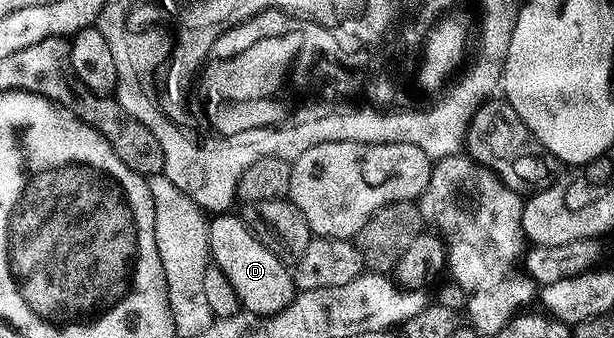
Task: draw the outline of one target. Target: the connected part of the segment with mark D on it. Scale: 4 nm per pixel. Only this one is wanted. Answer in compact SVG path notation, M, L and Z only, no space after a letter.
M217 213L208 220L212 266L218 267L223 277L231 281L244 310L252 315L275 315L288 306L295 294L290 268L249 232L240 214L233 214Z

